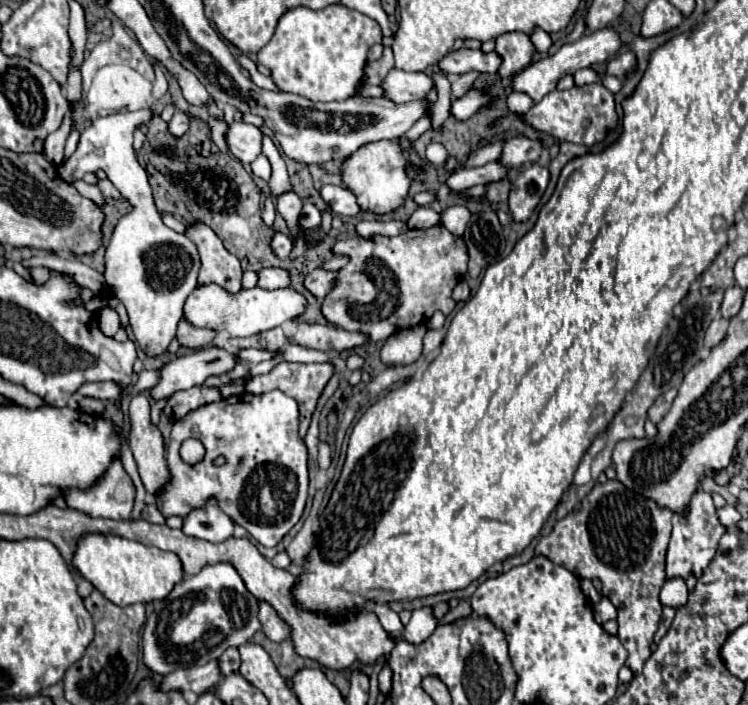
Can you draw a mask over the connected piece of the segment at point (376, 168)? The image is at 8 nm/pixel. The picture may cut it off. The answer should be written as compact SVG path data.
M379 140L373 144L363 144L357 152L343 160L341 180L349 188L349 192L355 194L359 208L365 212L383 216L403 208L405 200L409 198L411 176L407 172L407 158L399 140Z

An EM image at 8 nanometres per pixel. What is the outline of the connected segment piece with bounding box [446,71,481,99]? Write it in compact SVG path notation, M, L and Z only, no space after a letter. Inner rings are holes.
M471 71L465 74L447 74L446 77L451 84L451 97L459 98L462 96L469 88L472 87L473 83L479 78L481 73L477 71Z

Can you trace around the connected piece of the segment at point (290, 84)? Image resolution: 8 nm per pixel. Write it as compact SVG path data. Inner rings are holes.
M333 4L333 6L323 8L323 10L309 10L309 8L299 6L299 8L293 8L293 10L287 10L281 16L273 38L269 40L269 44L265 44L257 52L257 62L271 70L271 78L279 86L281 92L299 94L299 96L305 96L313 102L347 100L361 86L359 80L363 76L367 50L373 44L379 44L381 38L383 36L381 36L379 24L373 18L369 18L369 16L357 12L357 10L345 8L341 4Z

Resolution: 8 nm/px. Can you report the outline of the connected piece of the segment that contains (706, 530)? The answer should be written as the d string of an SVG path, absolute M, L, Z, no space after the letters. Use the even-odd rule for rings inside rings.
M697 492L691 500L689 506L689 516L673 516L673 534L671 534L671 542L669 542L669 550L667 550L667 564L665 564L665 574L667 580L671 578L683 578L687 580L689 576L701 578L705 568L709 568L713 556L717 554L717 544L721 540L721 536L727 532L727 528L719 522L717 516L717 508L713 504L711 494L707 492Z

